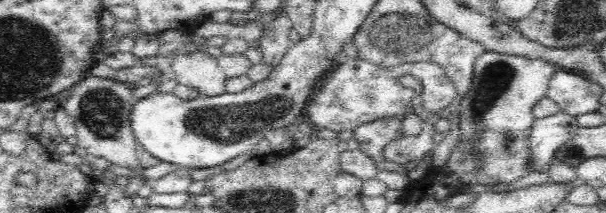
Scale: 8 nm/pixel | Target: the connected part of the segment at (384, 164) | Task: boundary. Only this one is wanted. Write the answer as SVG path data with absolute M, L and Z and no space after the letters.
M384 117L366 124L358 125L353 134L360 143L360 149L374 159L376 168L381 170L400 170L400 165L391 163L383 157L383 148L398 139L399 120L396 117Z

